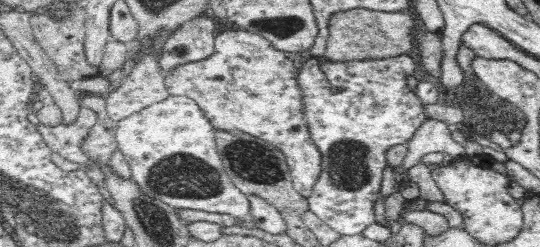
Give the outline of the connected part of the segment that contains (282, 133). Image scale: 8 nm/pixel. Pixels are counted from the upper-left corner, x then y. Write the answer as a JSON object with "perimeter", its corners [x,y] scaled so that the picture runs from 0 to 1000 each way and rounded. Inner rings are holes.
{"perimeter":[[[420,101],[413,121],[404,121],[400,158],[396,162],[396,215],[391,219],[389,231],[383,231],[374,247],[361,247],[333,263],[331,271],[319,279],[313,296],[306,296],[306,336],[317,389],[346,389],[357,409],[363,409],[369,437],[372,437],[372,449],[376,449],[380,462],[380,478],[391,494],[391,506],[394,506],[400,526],[419,534],[450,534],[504,579],[509,595],[513,595],[513,603],[519,603],[528,623],[544,765],[550,769],[552,781],[557,785],[565,806],[572,806],[581,749],[587,741],[596,688],[596,628],[589,591],[581,583],[580,559],[574,551],[572,502],[569,498],[569,486],[563,470],[563,417],[559,405],[561,372],[552,332],[556,271],[561,267],[561,255],[565,255],[567,239],[569,219],[557,211],[539,215],[509,198],[506,178],[483,138],[465,134],[454,117]]]}

